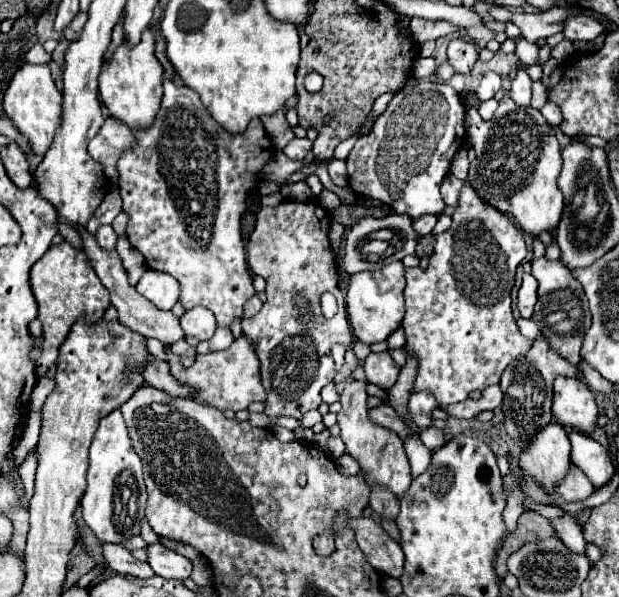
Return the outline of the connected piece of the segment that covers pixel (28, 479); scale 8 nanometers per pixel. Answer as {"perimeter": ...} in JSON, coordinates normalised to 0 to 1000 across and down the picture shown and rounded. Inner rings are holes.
{"perimeter":[[[50,752],[44,760],[39,776],[31,784],[31,794],[42,822],[39,832],[34,838],[34,846],[39,849],[47,849],[48,836],[52,834],[55,826],[55,802],[58,786],[60,769],[57,754]]]}

